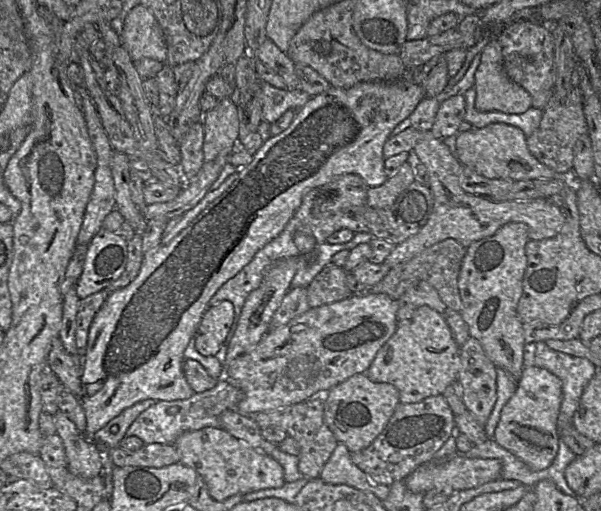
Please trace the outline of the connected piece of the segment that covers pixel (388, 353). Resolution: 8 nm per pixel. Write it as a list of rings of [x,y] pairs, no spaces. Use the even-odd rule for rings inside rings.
[[[421,306],[413,312],[409,320],[398,325],[394,334],[379,349],[364,374],[373,382],[389,383],[395,386],[401,403],[416,403],[430,396],[442,394],[450,384],[457,381],[460,366],[460,347],[453,338],[445,319],[429,306]]]

